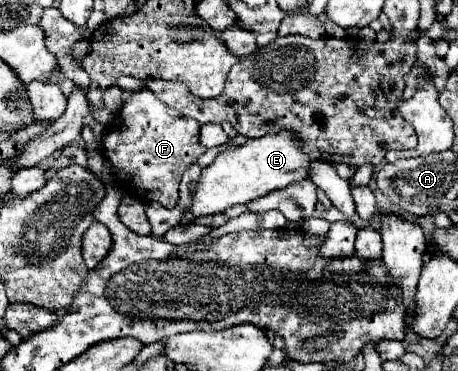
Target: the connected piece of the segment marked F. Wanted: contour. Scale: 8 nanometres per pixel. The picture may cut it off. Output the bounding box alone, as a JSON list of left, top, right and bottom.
[104,89,206,209]

